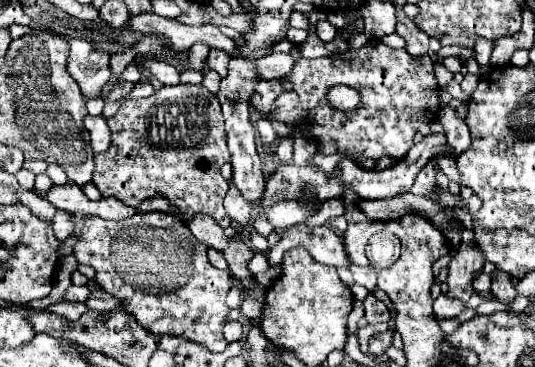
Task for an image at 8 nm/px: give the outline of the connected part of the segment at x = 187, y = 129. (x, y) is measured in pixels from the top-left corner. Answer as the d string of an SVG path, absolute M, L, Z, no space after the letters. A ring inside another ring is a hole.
M177 84L163 86L149 98L141 100L125 100L119 112L107 120L111 130L111 146L109 150L95 154L95 172L93 184L101 190L103 196L115 196L127 206L141 206L143 200L153 196L167 198L173 206L177 206L185 218L193 218L203 212L213 216L223 228L229 226L229 216L223 210L223 198L229 190L229 184L221 176L221 166L229 162L227 150L227 134L225 120L217 116L209 108L221 108L219 100L201 84Z

